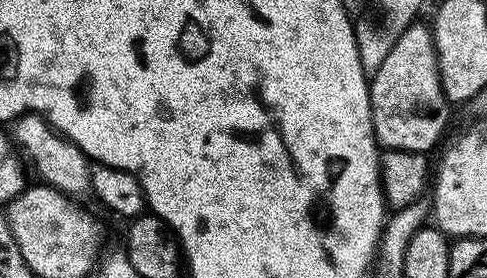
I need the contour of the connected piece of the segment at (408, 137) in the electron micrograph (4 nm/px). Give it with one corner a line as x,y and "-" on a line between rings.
415,21
398,36
388,57
369,80
368,102
379,148
430,153
438,142
443,142
442,134
446,131
451,108
442,91
434,32
427,24
425,27
422,21

